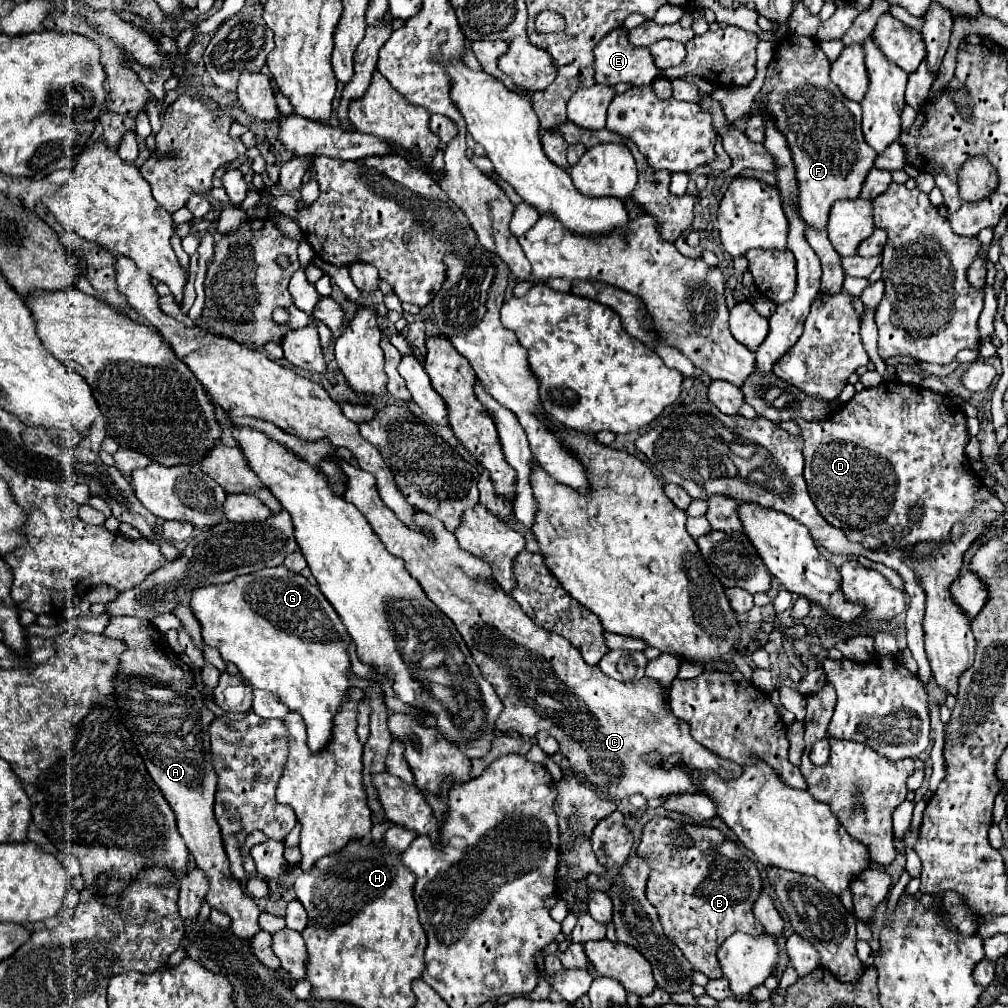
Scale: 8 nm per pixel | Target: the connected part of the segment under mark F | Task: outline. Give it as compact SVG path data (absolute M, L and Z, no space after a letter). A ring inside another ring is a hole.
M786 33L774 47L774 57L768 63L764 87L758 91L752 103L752 115L770 115L778 131L786 137L792 151L796 179L798 179L798 205L800 215L810 227L826 227L830 207L838 199L854 199L860 195L862 183L874 165L876 153L868 147L860 131L860 103L846 99L840 89L830 81L830 61L820 49L820 41L814 37L802 37Z

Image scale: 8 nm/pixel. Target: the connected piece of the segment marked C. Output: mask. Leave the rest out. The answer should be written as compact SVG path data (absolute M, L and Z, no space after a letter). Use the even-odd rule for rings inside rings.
M344 461L340 465L348 475L344 499L362 511L384 547L392 555L404 559L408 573L422 585L428 599L452 619L474 663L480 667L482 677L492 683L498 693L504 705L496 719L498 731L516 731L528 737L534 737L538 731L548 731L560 743L560 753L570 761L570 767L586 775L594 785L604 785L604 791L614 799L624 799L634 793L646 799L682 791L698 793L690 779L690 771L694 769L712 769L722 779L740 775L740 765L710 755L710 751L704 751L704 747L698 747L698 743L690 739L686 723L678 723L666 707L664 691L658 681L642 677L622 683L606 677L600 667L586 665L572 643L534 625L518 603L498 589L486 561L460 549L454 535L446 531L438 519L430 515L426 515L426 521L422 519L422 523L434 531L432 539L420 531L408 529L382 503L374 485L374 475L354 469ZM648 751L656 751L660 759L678 753L682 765L670 771L658 765L646 767L642 755Z

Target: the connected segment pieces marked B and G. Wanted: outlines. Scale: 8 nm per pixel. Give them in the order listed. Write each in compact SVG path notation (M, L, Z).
M654 817L644 825L642 843L636 853L642 855L650 865L646 899L654 905L666 937L684 953L694 971L704 973L708 979L722 977L716 961L716 951L722 941L736 931L744 931L748 935L764 935L764 927L752 915L752 907L762 893L760 871L756 869L754 861L750 861L742 853L742 849L736 843L728 841L718 829L680 823L666 817Z
M280 565L262 569L258 573L240 575L224 585L198 587L192 591L190 609L202 625L204 643L218 649L224 661L234 663L240 671L240 677L250 687L270 691L288 709L298 711L306 723L308 747L314 753L324 749L332 735L332 719L340 703L346 701L346 689L350 687L350 657L346 651L350 635L318 587L310 585L302 575L296 575Z

